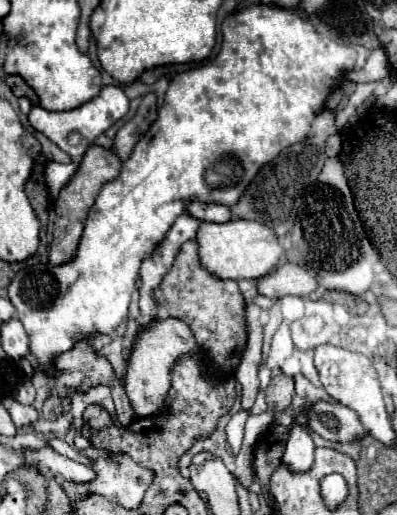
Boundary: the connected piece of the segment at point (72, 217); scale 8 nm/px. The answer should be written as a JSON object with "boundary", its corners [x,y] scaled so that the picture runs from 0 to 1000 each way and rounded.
{"boundary":[[[234,280],[219,299],[209,303],[204,311],[204,322],[199,330],[189,334],[184,350],[149,373],[149,384],[139,388],[139,408],[144,408],[144,423],[139,423],[139,447],[134,447],[134,474],[128,474],[128,489],[123,489],[123,509],[134,517],[144,513],[159,513],[169,505],[179,505],[189,497],[189,485],[194,485],[194,474],[199,474],[199,462],[204,462],[204,450],[214,443],[214,423],[219,423],[219,412],[224,404],[234,400],[254,361],[275,350],[290,350],[305,334],[305,307],[285,295],[285,291],[270,291],[259,283],[244,283]]]}

